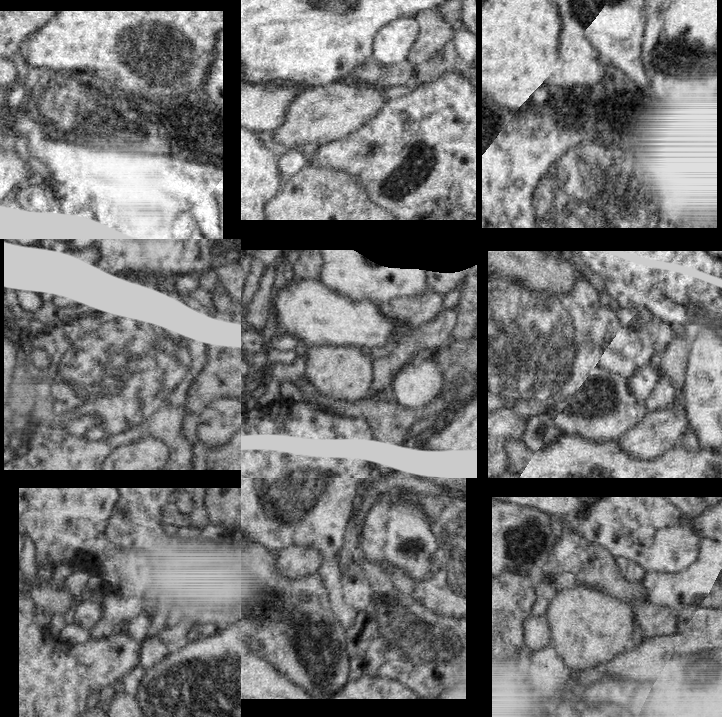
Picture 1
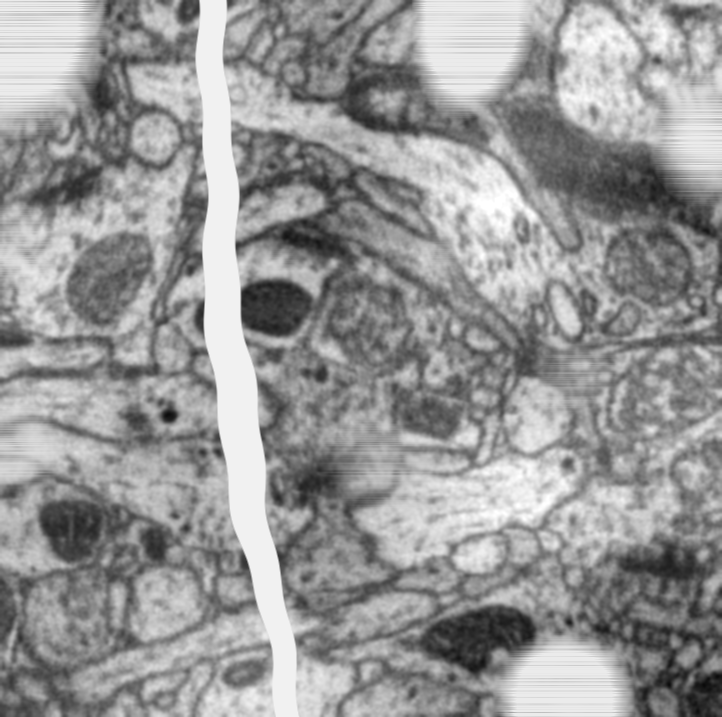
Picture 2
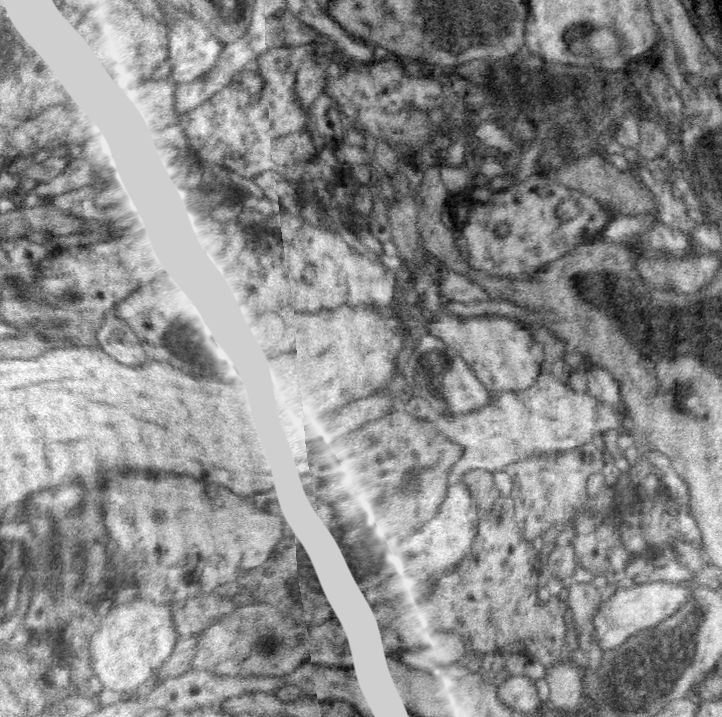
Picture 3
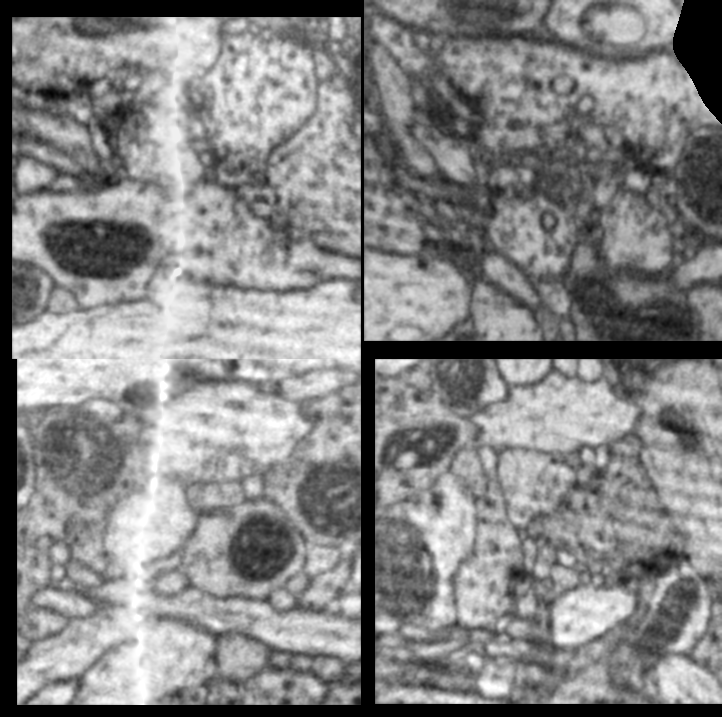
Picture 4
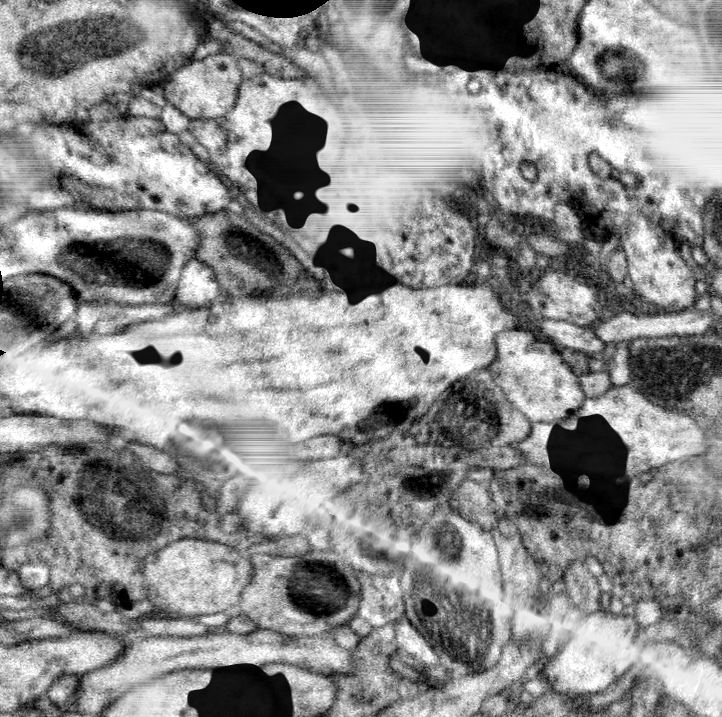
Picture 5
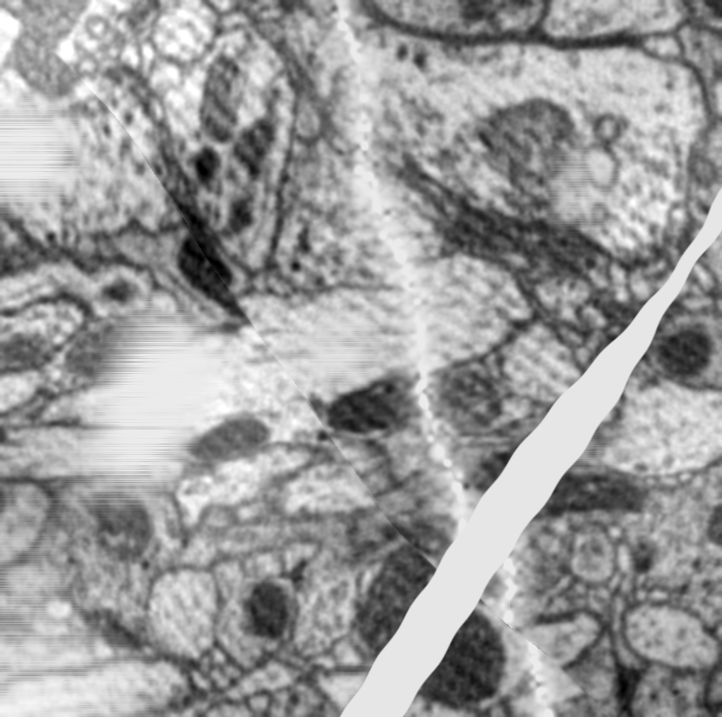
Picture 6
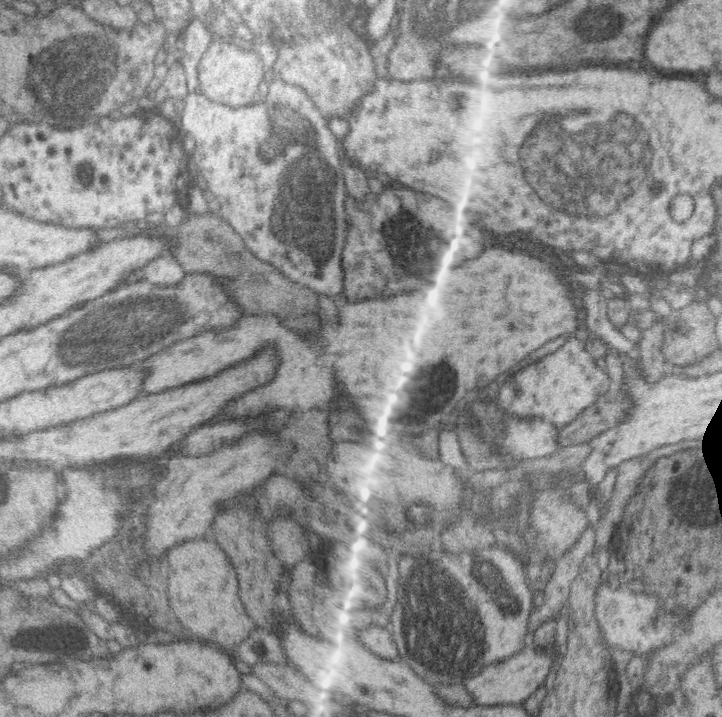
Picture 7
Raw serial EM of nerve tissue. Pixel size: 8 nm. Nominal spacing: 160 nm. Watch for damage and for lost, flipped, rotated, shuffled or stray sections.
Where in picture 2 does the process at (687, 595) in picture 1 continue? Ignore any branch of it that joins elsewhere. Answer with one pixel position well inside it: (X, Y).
(411, 525)

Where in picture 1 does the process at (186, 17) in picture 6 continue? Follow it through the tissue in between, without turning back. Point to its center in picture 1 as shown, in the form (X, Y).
(344, 373)

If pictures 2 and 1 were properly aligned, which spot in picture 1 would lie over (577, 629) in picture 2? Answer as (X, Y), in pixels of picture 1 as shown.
(23, 638)

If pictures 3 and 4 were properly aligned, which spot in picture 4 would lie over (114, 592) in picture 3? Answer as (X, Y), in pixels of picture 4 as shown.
(134, 480)

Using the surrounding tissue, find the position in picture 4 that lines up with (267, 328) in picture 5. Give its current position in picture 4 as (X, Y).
(220, 304)

